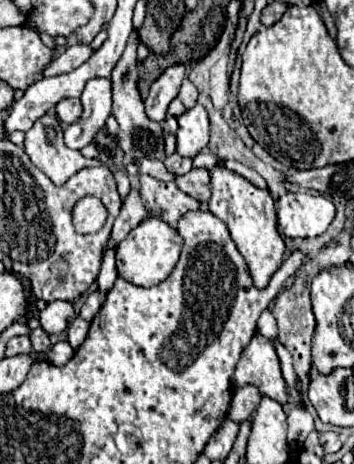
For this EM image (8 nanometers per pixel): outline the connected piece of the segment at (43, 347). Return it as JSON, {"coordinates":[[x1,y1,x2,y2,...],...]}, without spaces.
{"coordinates":[[37,327,35,331,31,331,29,339,31,339,31,343,33,343,33,351,37,351,37,353,45,353,45,351,49,351,49,347,51,347,49,335,47,335,41,327]]}

